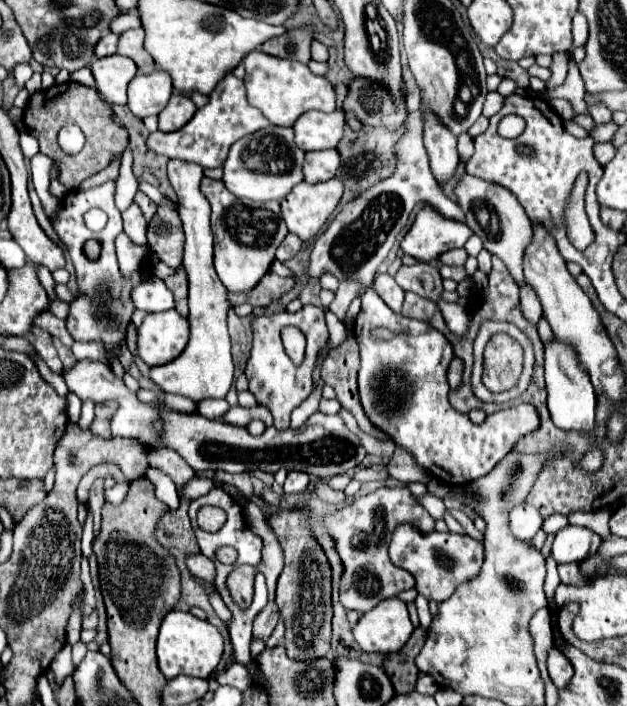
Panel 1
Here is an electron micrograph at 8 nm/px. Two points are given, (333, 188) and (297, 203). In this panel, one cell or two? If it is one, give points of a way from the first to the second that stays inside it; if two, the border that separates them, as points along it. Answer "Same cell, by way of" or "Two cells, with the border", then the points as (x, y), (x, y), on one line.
Same cell, by way of (298, 207)

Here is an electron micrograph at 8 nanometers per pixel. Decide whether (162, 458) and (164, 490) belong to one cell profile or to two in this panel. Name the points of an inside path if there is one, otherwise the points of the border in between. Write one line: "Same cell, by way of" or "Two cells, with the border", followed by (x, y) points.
Two cells, with the border (149, 467), (157, 468), (158, 470), (161, 470), (162, 472), (165, 472), (168, 476), (170, 476), (174, 484), (176, 485), (178, 494), (180, 495)

